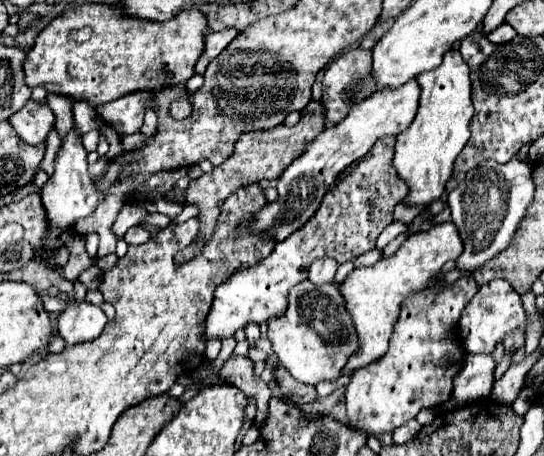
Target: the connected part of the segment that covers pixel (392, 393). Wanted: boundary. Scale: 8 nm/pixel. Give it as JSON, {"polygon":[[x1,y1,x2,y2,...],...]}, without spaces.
{"polygon":[[461,277,447,289,435,289,431,285,421,293,421,297,405,301,405,309,401,309,387,355,381,361,373,361,371,365,357,369,347,385,345,397,349,427,367,435,393,433,421,409,433,409,435,405,441,405,441,401,449,399,453,377,465,361,459,343,455,343,455,331,449,333,449,327,457,323,461,309,465,309,477,289,479,285,473,277]]}

